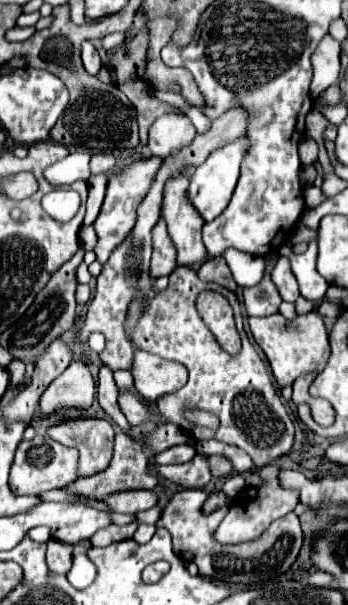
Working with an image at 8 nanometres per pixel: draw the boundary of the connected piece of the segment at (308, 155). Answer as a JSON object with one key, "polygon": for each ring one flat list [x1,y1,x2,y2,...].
{"polygon":[[303,141,301,143,301,147,299,147,299,159,301,159,303,167,313,165,317,161,317,155,319,155,319,145,315,141]]}

